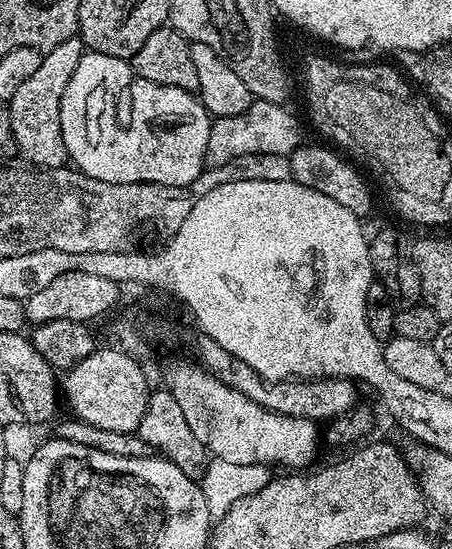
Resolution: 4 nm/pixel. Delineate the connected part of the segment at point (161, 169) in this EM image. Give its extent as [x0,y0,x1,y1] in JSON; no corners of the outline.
[61,52,212,186]

